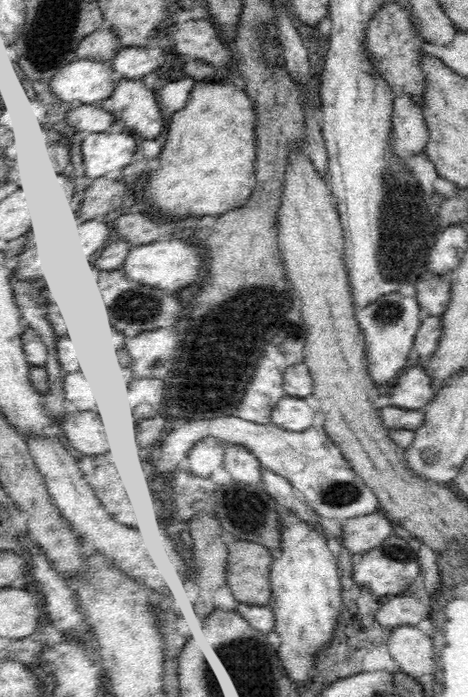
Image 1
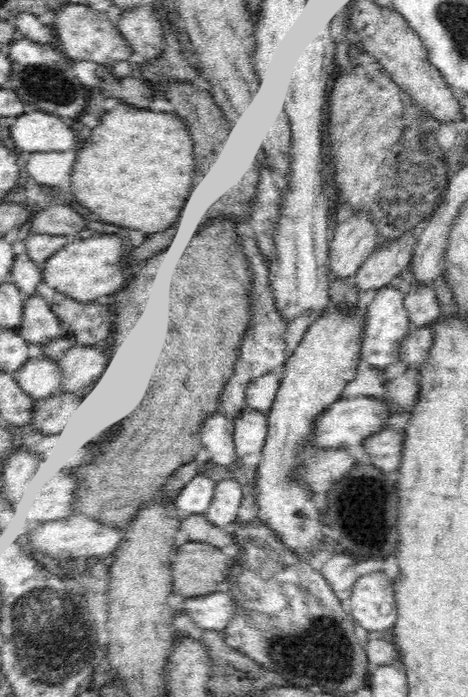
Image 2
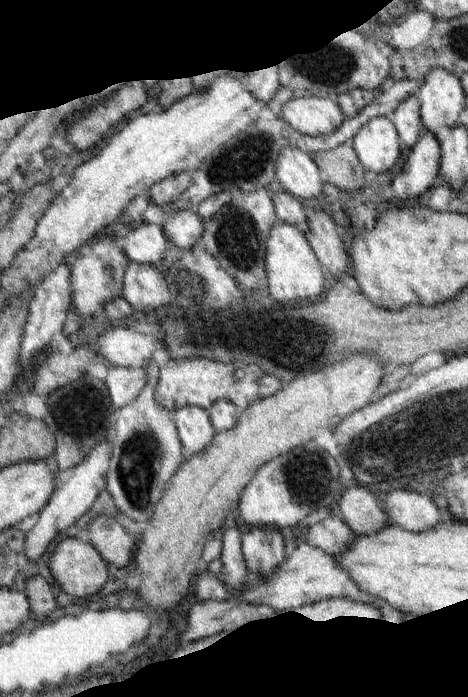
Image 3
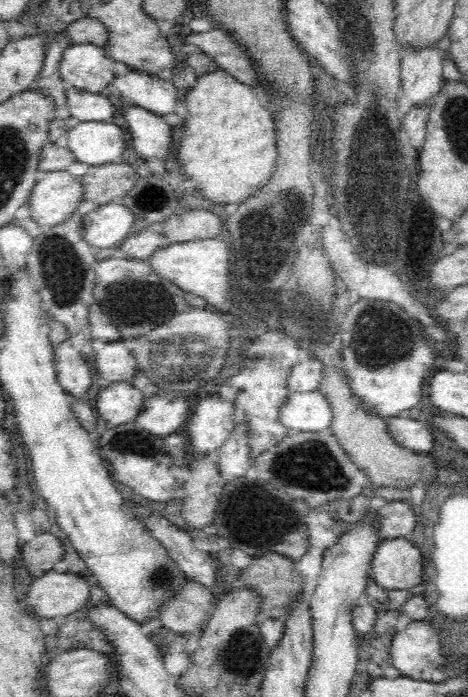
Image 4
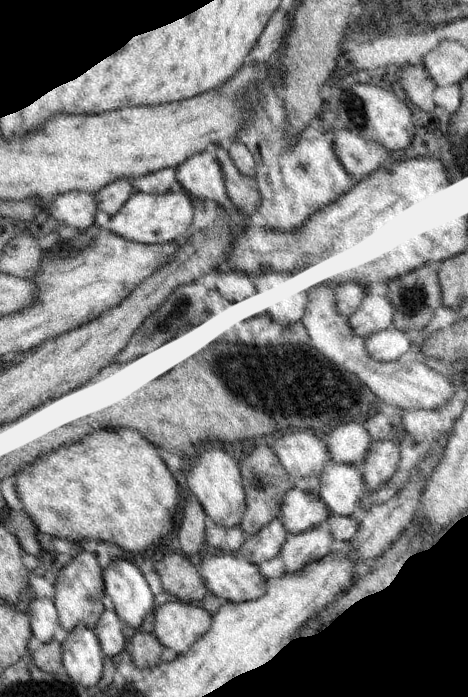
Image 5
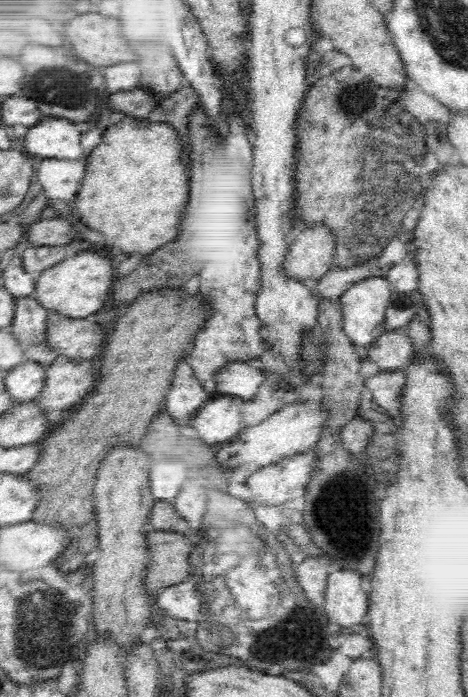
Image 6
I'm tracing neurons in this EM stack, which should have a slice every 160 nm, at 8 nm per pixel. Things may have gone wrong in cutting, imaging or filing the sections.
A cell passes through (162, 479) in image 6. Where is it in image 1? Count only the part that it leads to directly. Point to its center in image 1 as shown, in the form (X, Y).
(208, 455)

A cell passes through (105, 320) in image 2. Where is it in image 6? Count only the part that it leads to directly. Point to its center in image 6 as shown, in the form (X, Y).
(78, 341)

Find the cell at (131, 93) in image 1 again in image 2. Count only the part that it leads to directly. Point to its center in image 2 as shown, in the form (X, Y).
(42, 78)

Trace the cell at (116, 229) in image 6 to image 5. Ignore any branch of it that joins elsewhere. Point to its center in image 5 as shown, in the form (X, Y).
(110, 487)

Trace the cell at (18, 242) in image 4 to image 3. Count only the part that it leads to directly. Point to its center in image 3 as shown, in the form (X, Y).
(262, 80)

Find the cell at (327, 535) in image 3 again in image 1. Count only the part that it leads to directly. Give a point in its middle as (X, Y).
(429, 333)

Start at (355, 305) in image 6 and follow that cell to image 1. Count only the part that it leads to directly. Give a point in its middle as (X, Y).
(390, 325)

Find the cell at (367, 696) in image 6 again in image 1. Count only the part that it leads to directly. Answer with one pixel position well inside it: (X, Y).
(412, 649)

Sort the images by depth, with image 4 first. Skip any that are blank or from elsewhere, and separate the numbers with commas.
4, 3, 1, 5, 2, 6

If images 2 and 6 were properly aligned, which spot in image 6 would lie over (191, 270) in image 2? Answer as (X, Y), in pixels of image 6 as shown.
(185, 276)

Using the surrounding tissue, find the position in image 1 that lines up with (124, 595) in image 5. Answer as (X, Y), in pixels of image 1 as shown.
(98, 150)

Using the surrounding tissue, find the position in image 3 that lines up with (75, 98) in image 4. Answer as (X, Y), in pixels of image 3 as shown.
(416, 114)

